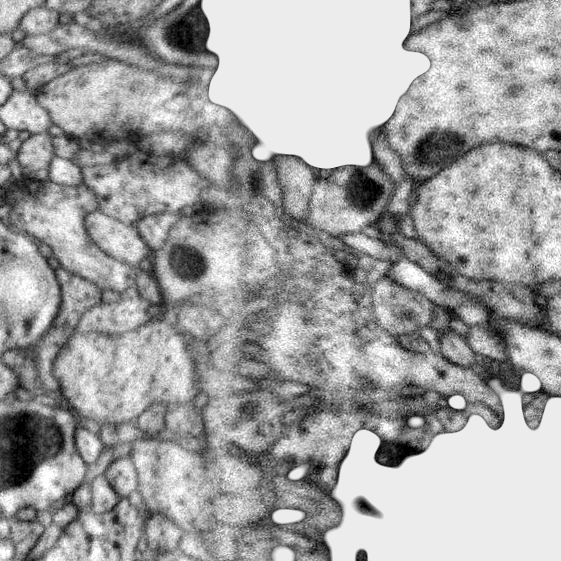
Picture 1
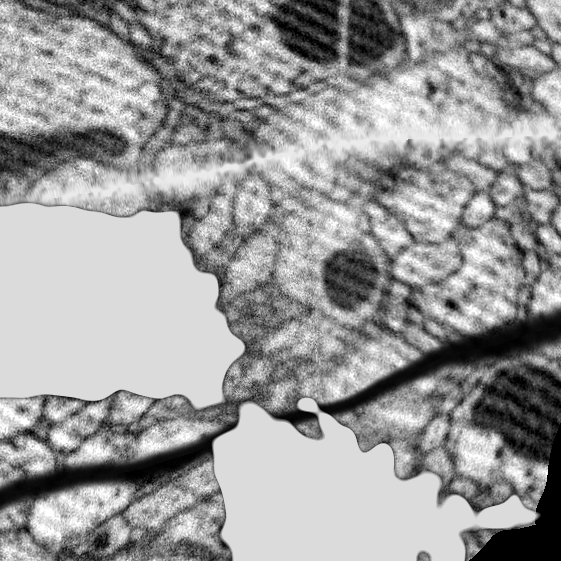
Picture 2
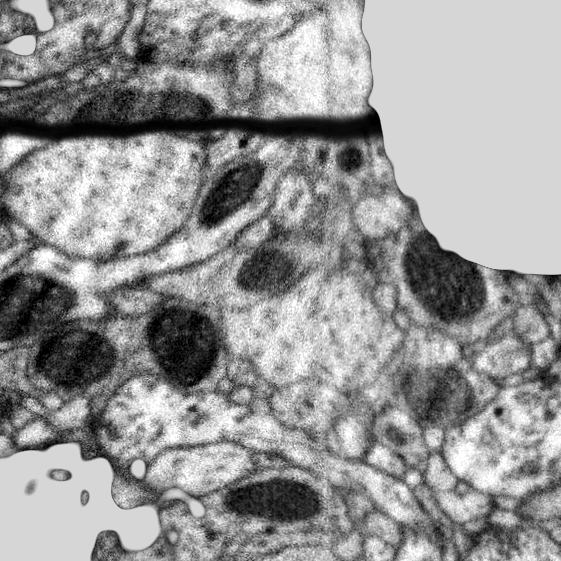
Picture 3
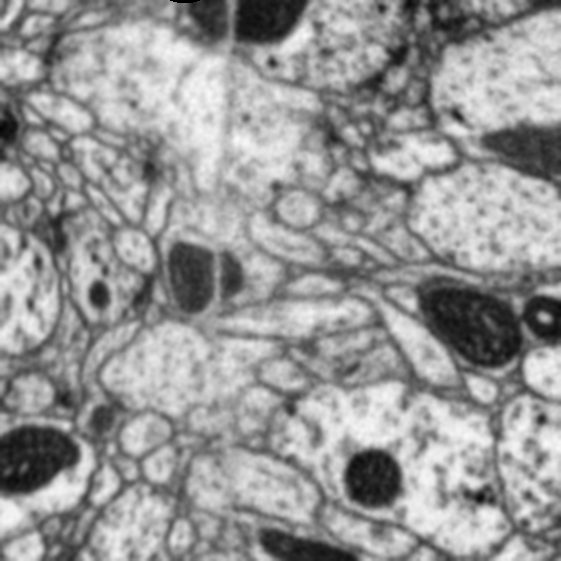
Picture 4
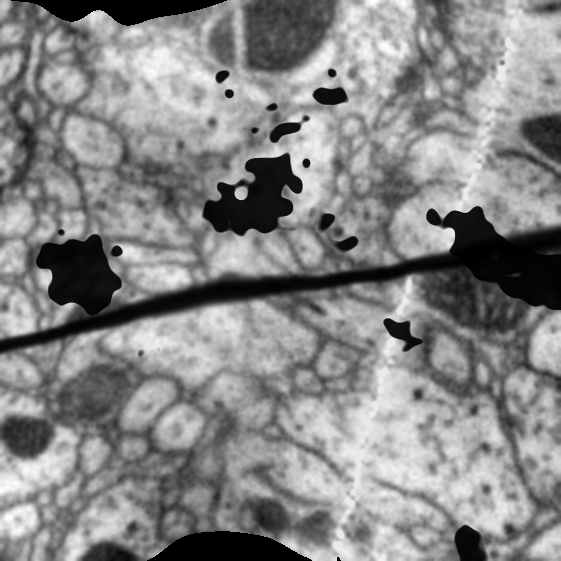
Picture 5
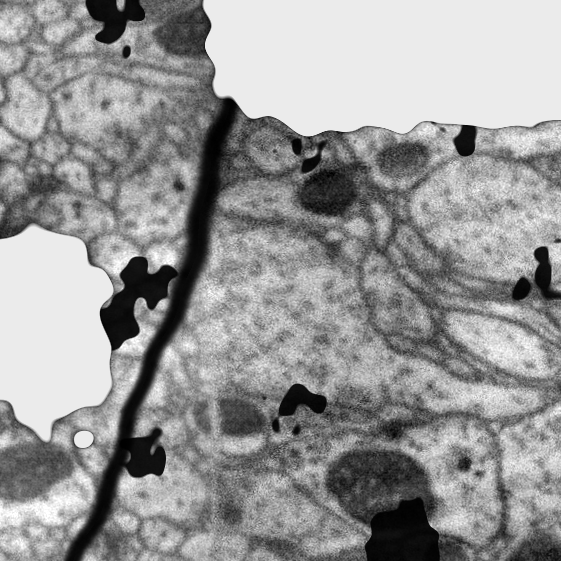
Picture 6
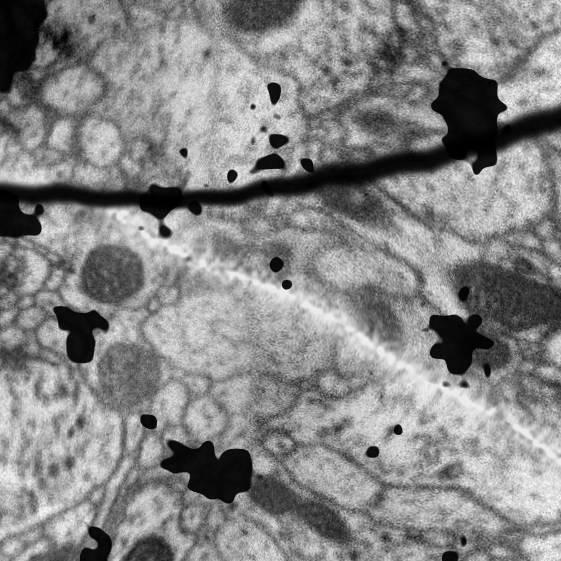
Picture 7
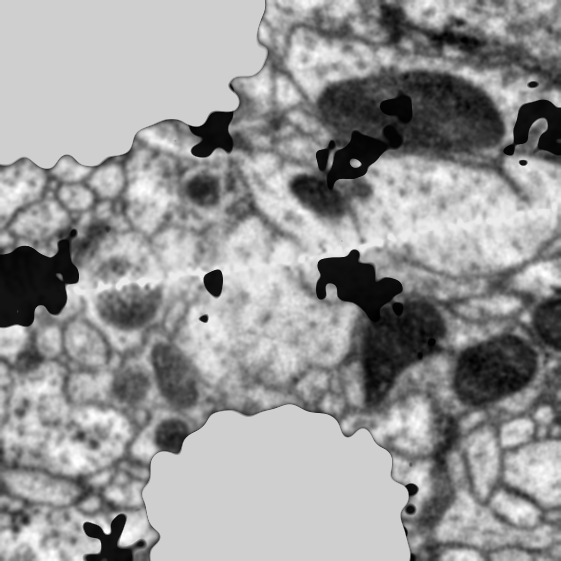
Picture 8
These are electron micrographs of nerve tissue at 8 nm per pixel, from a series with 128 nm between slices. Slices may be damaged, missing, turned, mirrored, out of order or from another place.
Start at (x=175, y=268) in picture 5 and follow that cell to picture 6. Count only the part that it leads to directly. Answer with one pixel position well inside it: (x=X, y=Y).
(x=119, y=258)

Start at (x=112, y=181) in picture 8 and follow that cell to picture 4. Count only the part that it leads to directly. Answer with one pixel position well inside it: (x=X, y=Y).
(x=40, y=145)

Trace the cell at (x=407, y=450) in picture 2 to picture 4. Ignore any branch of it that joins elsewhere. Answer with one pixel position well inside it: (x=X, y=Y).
(x=157, y=468)

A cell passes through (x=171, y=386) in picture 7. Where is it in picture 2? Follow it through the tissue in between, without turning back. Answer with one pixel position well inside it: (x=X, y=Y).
(x=407, y=420)

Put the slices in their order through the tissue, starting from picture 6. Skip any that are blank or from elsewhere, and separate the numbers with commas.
6, 1, 2, 4, 5, 7, 3, 8

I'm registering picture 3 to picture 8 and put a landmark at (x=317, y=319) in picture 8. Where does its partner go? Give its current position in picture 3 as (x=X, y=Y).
(x=250, y=318)

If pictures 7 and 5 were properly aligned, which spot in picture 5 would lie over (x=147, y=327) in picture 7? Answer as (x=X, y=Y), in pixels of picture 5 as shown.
(x=133, y=330)

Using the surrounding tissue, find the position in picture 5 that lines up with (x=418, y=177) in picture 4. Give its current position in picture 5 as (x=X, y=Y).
(x=417, y=196)

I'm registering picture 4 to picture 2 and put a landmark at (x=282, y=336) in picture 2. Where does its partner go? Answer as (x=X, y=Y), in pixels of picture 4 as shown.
(x=258, y=320)

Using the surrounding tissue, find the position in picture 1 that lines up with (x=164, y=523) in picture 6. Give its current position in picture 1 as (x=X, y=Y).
(x=167, y=524)

